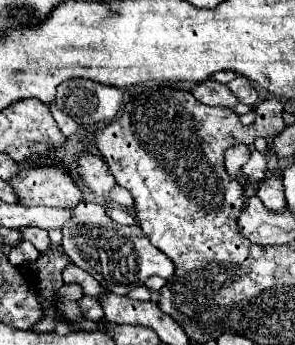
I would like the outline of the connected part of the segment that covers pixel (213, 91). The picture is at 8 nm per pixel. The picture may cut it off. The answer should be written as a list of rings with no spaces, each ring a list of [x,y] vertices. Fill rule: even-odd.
[[[207,79],[207,81],[199,83],[199,85],[195,85],[195,87],[191,89],[191,93],[195,95],[197,101],[201,101],[201,103],[205,103],[205,105],[227,107],[227,109],[231,109],[231,111],[237,113],[237,115],[245,115],[245,113],[249,113],[249,111],[253,109],[251,105],[241,103],[241,101],[231,93],[231,89],[229,89],[227,85],[221,85],[221,83],[217,83],[215,79]]]

